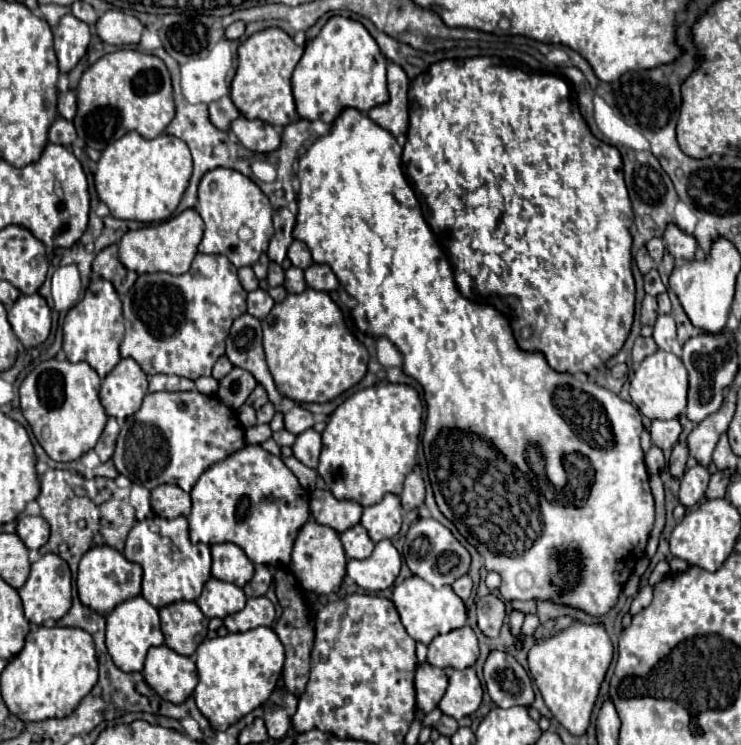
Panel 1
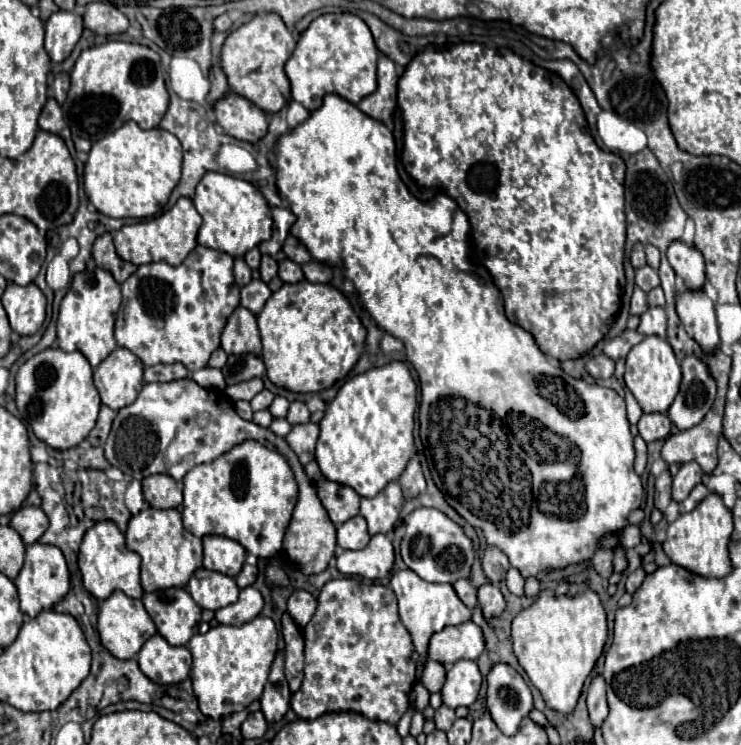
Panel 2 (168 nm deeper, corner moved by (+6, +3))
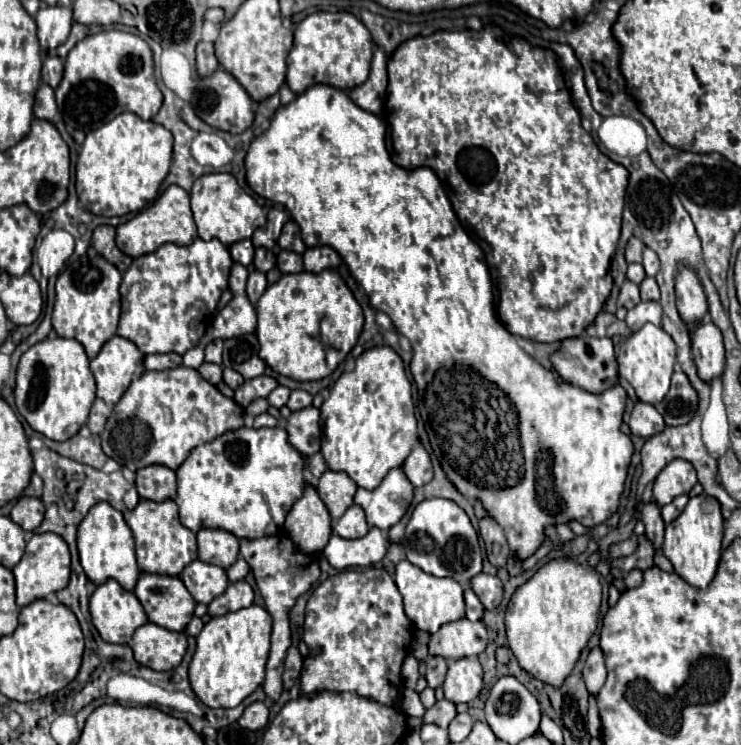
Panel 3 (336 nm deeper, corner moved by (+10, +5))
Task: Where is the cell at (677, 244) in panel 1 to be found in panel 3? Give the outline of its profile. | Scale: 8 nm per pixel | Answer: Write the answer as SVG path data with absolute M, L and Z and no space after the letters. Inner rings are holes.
M683 267L675 279L675 293L677 293L677 311L681 313L683 323L689 329L697 327L709 309L699 277L691 269Z

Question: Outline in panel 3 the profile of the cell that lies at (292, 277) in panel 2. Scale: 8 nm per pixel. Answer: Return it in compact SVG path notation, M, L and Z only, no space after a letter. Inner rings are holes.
M281 251L277 255L277 267L283 273L301 273L303 271L303 257L293 251Z

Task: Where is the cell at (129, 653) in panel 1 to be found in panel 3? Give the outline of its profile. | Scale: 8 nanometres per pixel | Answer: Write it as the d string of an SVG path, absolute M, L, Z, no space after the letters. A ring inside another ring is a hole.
M113 579L95 589L89 599L89 611L95 629L109 643L131 643L135 629L147 623L139 599Z

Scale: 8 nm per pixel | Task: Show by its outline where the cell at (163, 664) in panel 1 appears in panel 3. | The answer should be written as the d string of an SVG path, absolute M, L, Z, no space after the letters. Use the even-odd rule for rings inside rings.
M145 623L135 631L131 649L141 665L155 671L169 671L181 663L187 651L187 637L183 631L177 633L155 623Z

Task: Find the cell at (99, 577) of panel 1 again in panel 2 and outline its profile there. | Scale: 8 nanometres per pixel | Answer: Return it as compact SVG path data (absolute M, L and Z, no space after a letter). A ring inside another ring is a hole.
M111 521L95 523L83 537L79 549L79 571L85 583L85 589L99 601L105 601L113 591L123 591L129 597L141 599L143 589L139 583L139 565L141 557L125 547L125 537Z

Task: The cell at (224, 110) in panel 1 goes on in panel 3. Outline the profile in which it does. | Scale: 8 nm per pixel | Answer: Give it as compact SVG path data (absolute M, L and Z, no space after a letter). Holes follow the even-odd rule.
M199 41L197 45L197 73L199 75L211 75L219 67L213 43Z

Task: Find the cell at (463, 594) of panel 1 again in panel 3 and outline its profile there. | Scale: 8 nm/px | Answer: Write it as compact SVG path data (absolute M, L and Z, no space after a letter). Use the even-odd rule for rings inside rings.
M469 585L465 587L465 603L467 603L467 619L469 621L479 621L483 617L485 607L481 605L479 597L473 593L473 589Z

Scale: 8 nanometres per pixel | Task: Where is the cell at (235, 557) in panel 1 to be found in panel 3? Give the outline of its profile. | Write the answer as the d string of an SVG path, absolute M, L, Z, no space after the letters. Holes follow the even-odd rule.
M201 529L197 543L199 559L223 569L231 567L239 555L239 539L225 529Z

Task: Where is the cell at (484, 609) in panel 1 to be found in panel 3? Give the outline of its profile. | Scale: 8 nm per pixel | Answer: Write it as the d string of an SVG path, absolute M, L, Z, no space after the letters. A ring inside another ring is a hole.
M479 573L471 579L471 587L475 591L475 595L481 599L485 609L495 609L499 607L501 599L503 599L503 583L499 577L495 575L487 575L487 573Z

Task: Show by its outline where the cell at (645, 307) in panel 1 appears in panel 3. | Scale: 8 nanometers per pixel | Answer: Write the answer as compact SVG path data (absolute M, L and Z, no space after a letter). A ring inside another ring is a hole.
M625 279L625 283L621 285L619 291L619 299L617 299L617 307L625 307L625 309L633 309L637 303L641 303L639 299L639 285L635 285L633 281Z

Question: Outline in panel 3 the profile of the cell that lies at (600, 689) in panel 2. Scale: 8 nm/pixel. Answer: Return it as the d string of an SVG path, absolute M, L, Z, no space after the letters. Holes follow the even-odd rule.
M601 647L591 649L591 653L587 655L585 669L583 669L583 679L585 679L585 685L587 685L589 693L593 693L593 695L597 695L599 689L603 687L603 683L607 679L607 669L603 665Z

